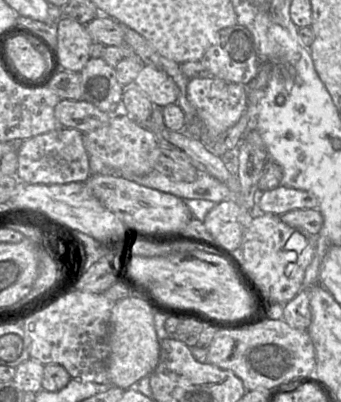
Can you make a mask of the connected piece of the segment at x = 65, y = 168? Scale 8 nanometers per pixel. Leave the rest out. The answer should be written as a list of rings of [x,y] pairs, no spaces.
[[[70,128],[57,129],[18,143],[16,178],[26,184],[84,183],[90,176],[89,155],[83,144],[83,134]]]

